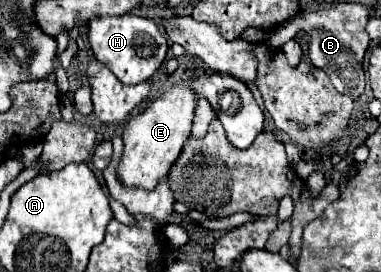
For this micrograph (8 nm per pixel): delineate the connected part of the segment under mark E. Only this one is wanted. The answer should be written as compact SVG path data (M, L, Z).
M186 74L184 82L174 84L166 94L162 94L158 100L146 106L142 114L134 116L122 132L124 138L124 152L120 158L120 164L116 168L118 180L126 186L144 188L146 192L154 190L154 186L168 174L170 166L182 152L182 146L192 130L192 116L194 116L194 102L196 92L186 86L186 80L192 76Z

